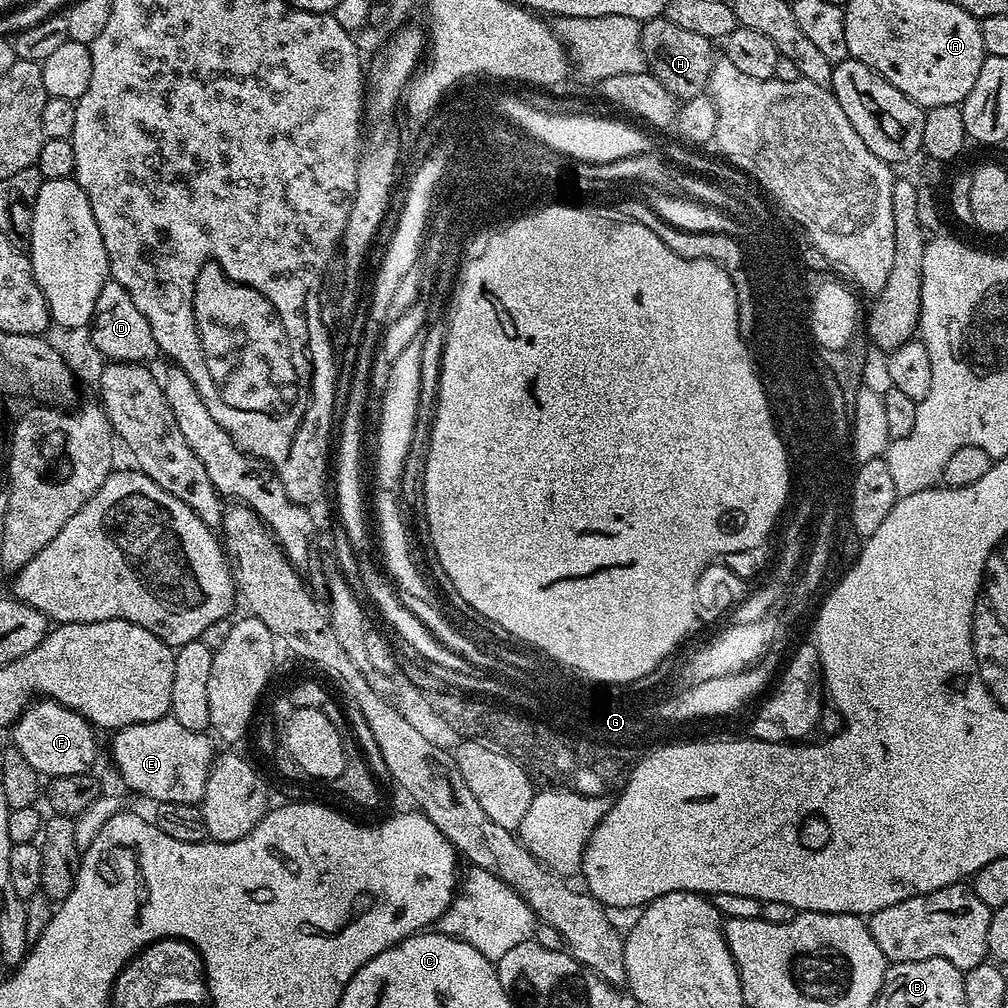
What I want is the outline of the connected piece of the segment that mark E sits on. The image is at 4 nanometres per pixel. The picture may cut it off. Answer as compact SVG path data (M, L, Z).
M171 714L163 716L149 724L131 724L119 729L112 740L112 760L120 771L120 776L136 792L149 796L152 802L160 803L186 803L199 805L204 799L208 770L214 763L214 751L209 738L203 732L186 730L182 722L178 722Z

